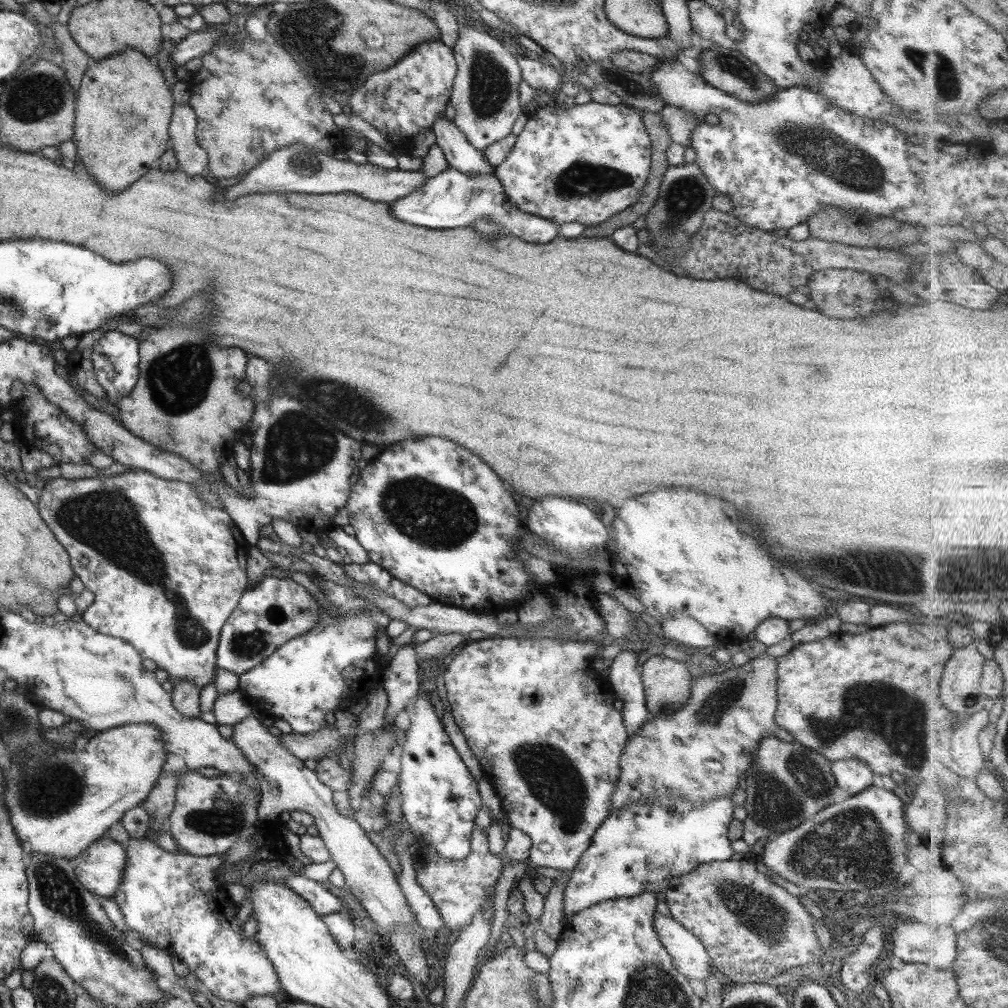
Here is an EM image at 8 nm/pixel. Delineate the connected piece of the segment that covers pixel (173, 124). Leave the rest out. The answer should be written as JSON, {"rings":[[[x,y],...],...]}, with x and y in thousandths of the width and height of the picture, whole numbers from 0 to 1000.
{"rings":[[[174,103],[167,127],[168,144],[176,160],[176,168],[188,176],[204,173],[205,152],[194,140],[194,121],[188,104]]]}

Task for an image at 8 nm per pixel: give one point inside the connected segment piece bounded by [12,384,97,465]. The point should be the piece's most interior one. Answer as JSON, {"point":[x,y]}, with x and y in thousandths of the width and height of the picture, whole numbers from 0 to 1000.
{"point":[38,421]}

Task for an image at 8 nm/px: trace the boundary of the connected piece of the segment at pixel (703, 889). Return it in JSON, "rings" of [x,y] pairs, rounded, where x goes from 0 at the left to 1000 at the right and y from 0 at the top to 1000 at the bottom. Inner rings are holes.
{"rings":[[[737,851],[692,857],[682,867],[666,871],[655,891],[660,895],[666,911],[697,936],[708,960],[719,970],[725,971],[727,976],[755,975],[783,960],[794,959],[801,962],[811,957],[815,948],[807,922],[810,912],[801,906],[791,890],[760,872],[758,867],[753,866]]]}

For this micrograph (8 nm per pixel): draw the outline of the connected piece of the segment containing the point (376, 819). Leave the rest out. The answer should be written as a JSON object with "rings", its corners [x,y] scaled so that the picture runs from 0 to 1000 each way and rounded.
{"rings":[[[371,784],[358,789],[358,796],[356,796],[355,802],[350,805],[348,812],[361,823],[362,827],[366,825],[378,826],[383,821],[381,797],[382,792]]]}

